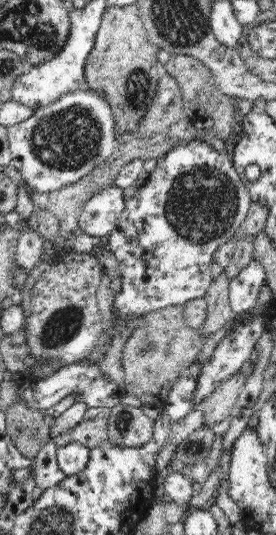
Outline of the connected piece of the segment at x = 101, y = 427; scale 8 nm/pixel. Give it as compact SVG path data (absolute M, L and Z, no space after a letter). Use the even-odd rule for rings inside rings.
M88 407L83 420L71 430L73 441L95 448L108 440L111 407Z

